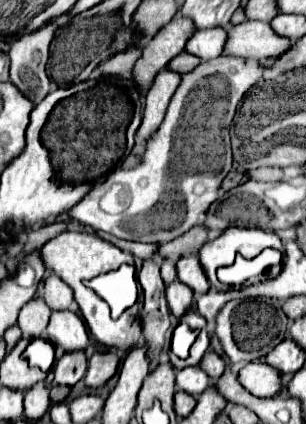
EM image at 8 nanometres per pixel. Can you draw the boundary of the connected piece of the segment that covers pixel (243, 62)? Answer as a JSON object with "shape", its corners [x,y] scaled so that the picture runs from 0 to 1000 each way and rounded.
{"shape":[[[712,132],[699,142],[667,142],[627,170],[595,179],[588,203],[575,208],[536,288],[523,302],[477,330],[471,363],[458,382],[431,396],[379,396],[353,410],[340,429],[307,434],[281,462],[229,491],[222,514],[294,533],[307,542],[340,542],[379,561],[438,566],[438,571],[510,571],[542,575],[627,533],[654,528],[693,476],[712,467],[725,425],[758,396],[758,354],[752,354],[752,292],[771,269],[778,241],[797,222],[856,184],[869,156],[843,142],[771,137],[771,132]]]}

